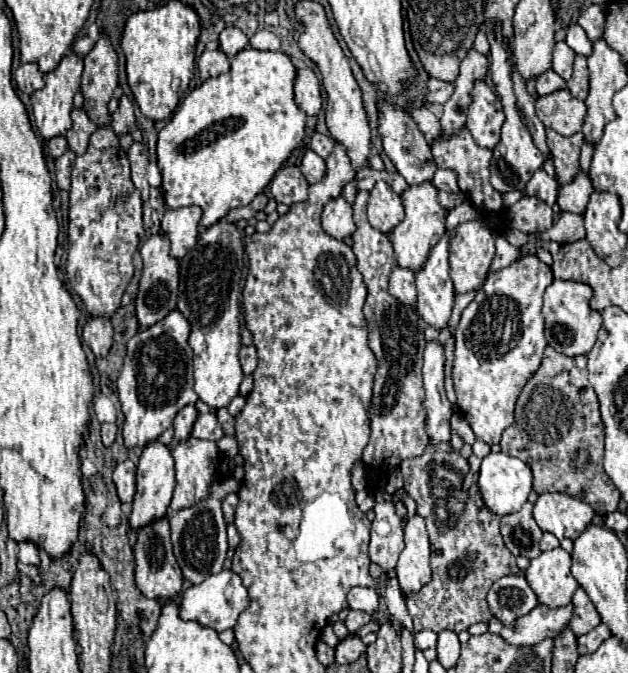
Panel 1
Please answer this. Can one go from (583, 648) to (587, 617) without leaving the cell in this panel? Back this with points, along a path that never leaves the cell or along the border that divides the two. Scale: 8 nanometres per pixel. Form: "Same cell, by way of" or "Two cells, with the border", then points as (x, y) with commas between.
Two cells, with the border (577, 637), (587, 634), (602, 622)

